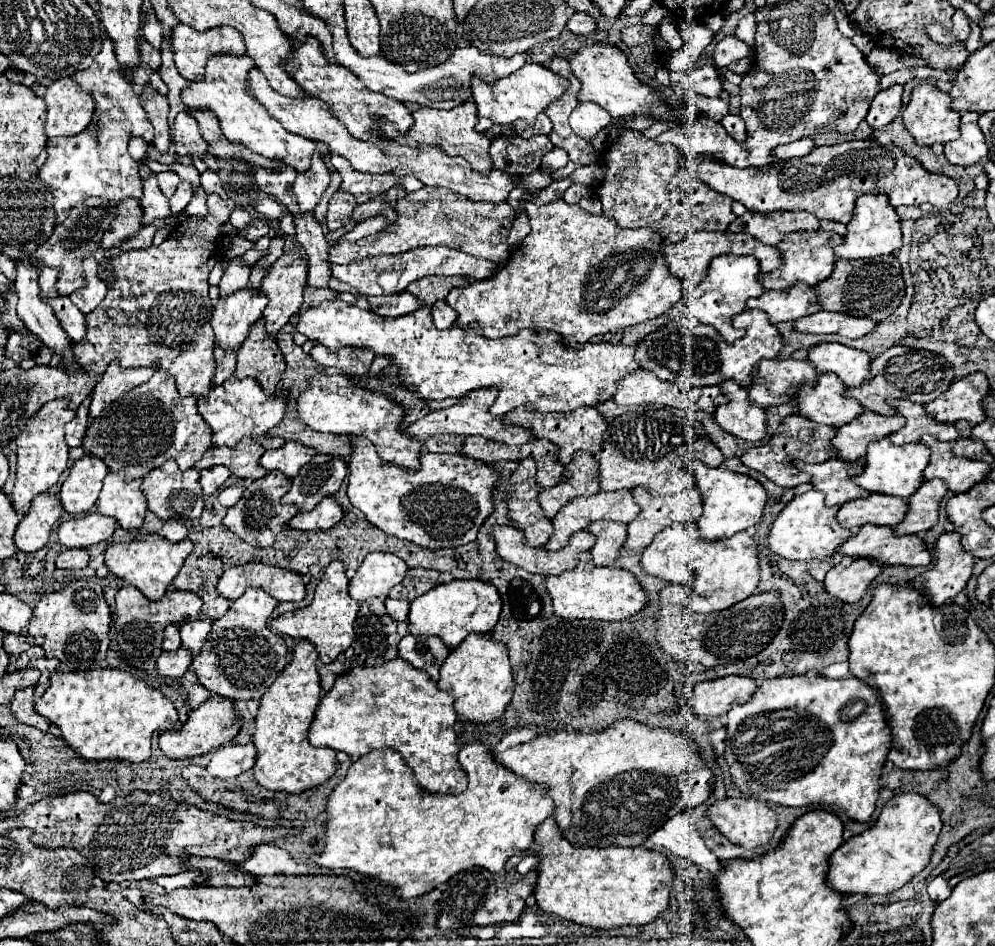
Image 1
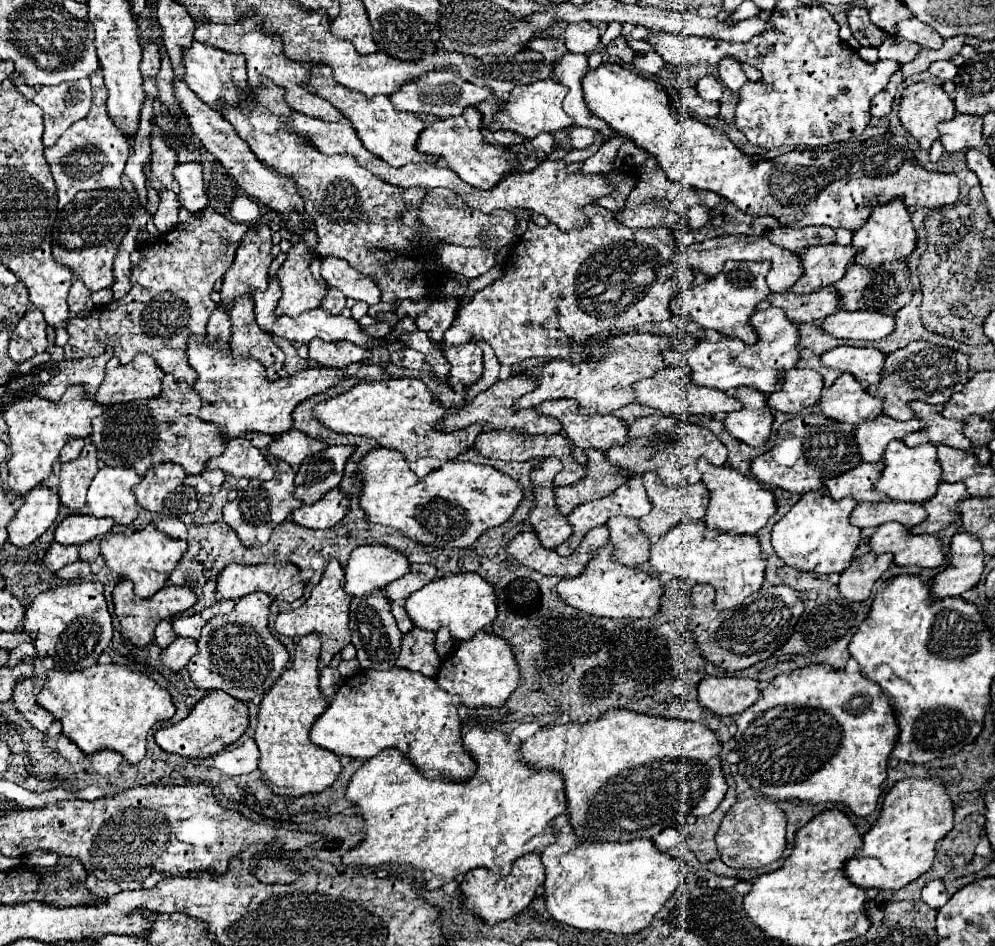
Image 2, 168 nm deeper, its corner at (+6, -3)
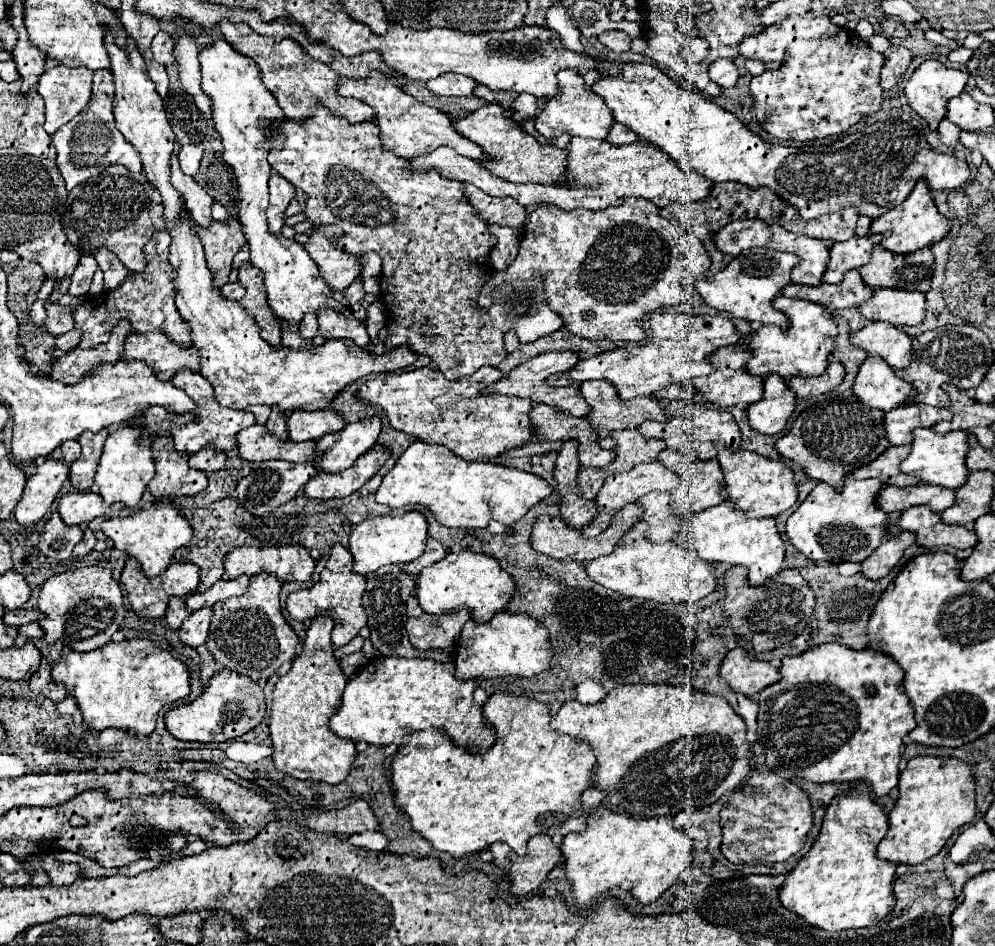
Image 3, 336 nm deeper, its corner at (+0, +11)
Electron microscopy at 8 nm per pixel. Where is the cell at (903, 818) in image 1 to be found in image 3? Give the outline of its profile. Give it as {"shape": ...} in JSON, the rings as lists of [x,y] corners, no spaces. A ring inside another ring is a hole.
{"shape":[[[916,756],[908,762],[906,770],[900,774],[898,782],[900,796],[896,800],[896,806],[888,814],[890,826],[886,836],[880,840],[876,848],[876,856],[882,860],[888,860],[892,864],[906,864],[906,866],[918,866],[924,864],[928,858],[936,856],[946,840],[964,824],[968,824],[976,816],[976,804],[974,804],[974,778],[970,778],[970,766],[956,760],[956,758],[938,758],[938,756]]]}

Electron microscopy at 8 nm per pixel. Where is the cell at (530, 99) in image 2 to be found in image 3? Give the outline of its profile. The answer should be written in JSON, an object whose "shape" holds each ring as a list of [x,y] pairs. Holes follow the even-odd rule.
{"shape":[[[560,70],[556,78],[558,78],[558,94],[542,104],[542,110],[536,116],[536,130],[546,138],[554,138],[560,136],[562,132],[568,132],[570,136],[604,140],[610,126],[614,124],[612,112],[608,110],[604,100],[594,92],[584,90],[584,80],[576,70]]]}

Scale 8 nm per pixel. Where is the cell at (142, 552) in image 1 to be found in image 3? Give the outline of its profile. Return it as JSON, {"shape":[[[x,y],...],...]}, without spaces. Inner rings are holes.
{"shape":[[[170,502],[156,504],[132,516],[112,516],[102,522],[102,532],[114,542],[114,548],[136,558],[148,578],[164,574],[174,558],[174,552],[186,546],[186,542],[192,538],[192,526]]]}

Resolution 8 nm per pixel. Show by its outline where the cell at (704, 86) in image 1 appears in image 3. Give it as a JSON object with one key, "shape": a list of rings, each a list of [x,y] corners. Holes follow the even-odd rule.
{"shape":[[[714,60],[708,68],[708,74],[710,74],[710,80],[722,88],[730,88],[738,80],[738,70],[730,60]]]}

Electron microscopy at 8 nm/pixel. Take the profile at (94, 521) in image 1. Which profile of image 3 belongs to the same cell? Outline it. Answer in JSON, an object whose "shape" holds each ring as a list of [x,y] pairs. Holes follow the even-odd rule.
{"shape":[[[70,492],[60,498],[60,518],[68,526],[84,526],[98,516],[112,514],[112,504],[106,504],[102,496],[94,492]]]}

